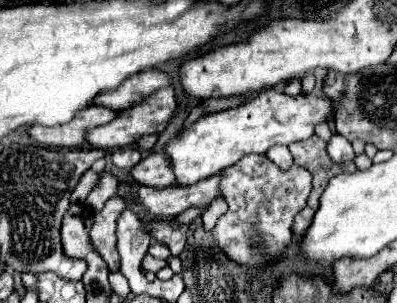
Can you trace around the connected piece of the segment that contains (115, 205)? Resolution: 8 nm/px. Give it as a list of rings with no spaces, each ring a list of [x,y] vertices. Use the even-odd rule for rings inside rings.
[[[121,197],[109,199],[105,203],[103,211],[99,215],[95,215],[95,223],[89,231],[93,249],[103,257],[103,261],[109,265],[111,271],[119,271],[119,267],[121,267],[115,229],[117,229],[117,219],[123,213],[123,209],[125,209],[125,203]]]

